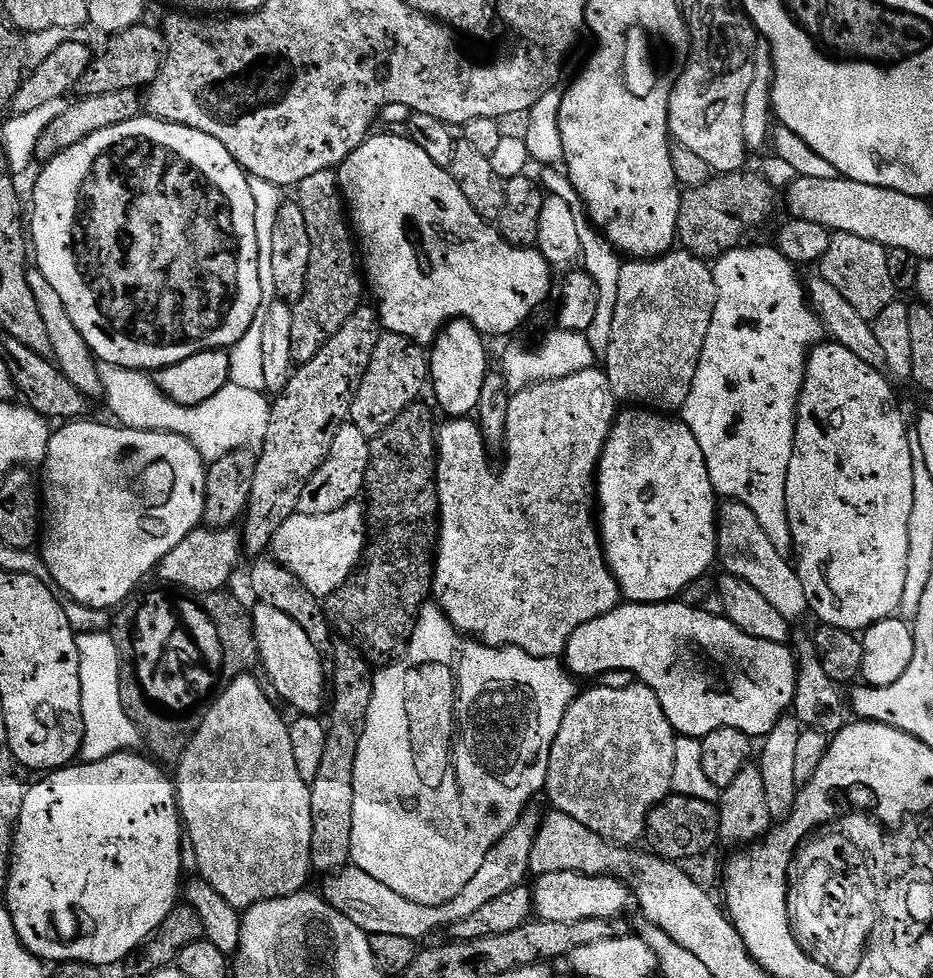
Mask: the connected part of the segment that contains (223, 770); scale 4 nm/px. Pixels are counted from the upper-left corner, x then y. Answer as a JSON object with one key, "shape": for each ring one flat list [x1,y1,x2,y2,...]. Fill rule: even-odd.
{"shape":[[252,674,236,676,212,703,206,718,189,740,186,754,182,754,174,768,182,828,198,853,199,879,214,886,214,890,237,910,305,891,307,884,304,883,314,872,311,864,314,822,310,814,310,786,302,774,298,774,298,766,294,763,289,721,280,717,279,710,272,705,273,697,261,684]]}

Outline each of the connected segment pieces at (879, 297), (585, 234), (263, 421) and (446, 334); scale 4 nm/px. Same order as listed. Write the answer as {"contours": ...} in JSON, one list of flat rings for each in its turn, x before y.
{"contours":[[[837,232,830,242,830,250,826,250,823,260,818,265,819,275,824,277,862,318,874,321,886,306,897,303,898,293,893,280,890,279,890,269,886,266,888,249,876,244,873,240,858,238,854,234]],[[544,166,539,171,538,183,540,187,547,190,551,195,565,200,570,206,570,210,574,210,576,215,578,238,582,241,582,268,583,271,590,274,590,278,594,278,594,282,600,291,598,314,594,317,594,322,590,322,586,335,592,349,598,354,603,354,608,351,612,341,612,331,614,330,614,308,618,306,618,274,622,263,621,253,612,247,612,243,604,237,604,233,589,220,584,202,580,199,578,190,574,190,567,171,556,166]],[[263,315,256,316,250,330,246,330,246,334,242,334,240,341,228,352,231,382,218,390,214,398,206,398,206,402,198,406,182,406,165,396,149,373,109,364,100,364,103,403,108,403,109,410,116,415,114,420,117,425,143,432,173,432,184,436,195,446,205,462,222,458,239,448,259,450,264,447,266,426,270,426,272,413,269,397,264,393,263,325]],[[452,320,436,336,435,344,430,348,430,388,436,391,436,400,448,418,468,418,478,406,478,398,482,398,482,382,486,382,486,374,490,370,488,364,488,348,485,337,469,320]]]}

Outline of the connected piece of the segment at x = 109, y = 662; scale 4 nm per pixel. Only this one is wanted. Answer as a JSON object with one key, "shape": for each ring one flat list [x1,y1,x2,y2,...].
{"shape":[[107,631,83,632,76,637,80,655,80,681,82,682,82,714,84,715,84,744,80,747,79,759,93,764,103,756,136,750,142,741,138,726,130,722,126,706,122,706,120,693,121,660,114,638]]}

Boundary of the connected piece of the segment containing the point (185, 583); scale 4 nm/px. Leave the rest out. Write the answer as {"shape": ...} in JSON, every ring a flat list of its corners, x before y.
{"shape":[[201,526,186,538,158,565,158,573,165,585,185,588,188,592,218,592,227,589,228,579,236,572,242,557,242,536,235,527,210,528]]}

